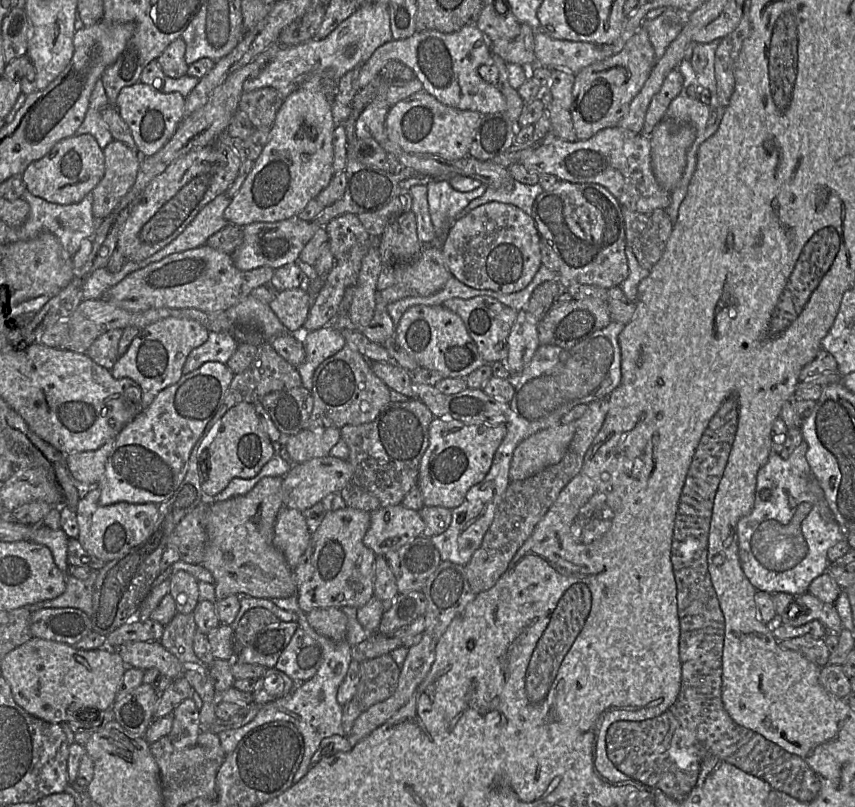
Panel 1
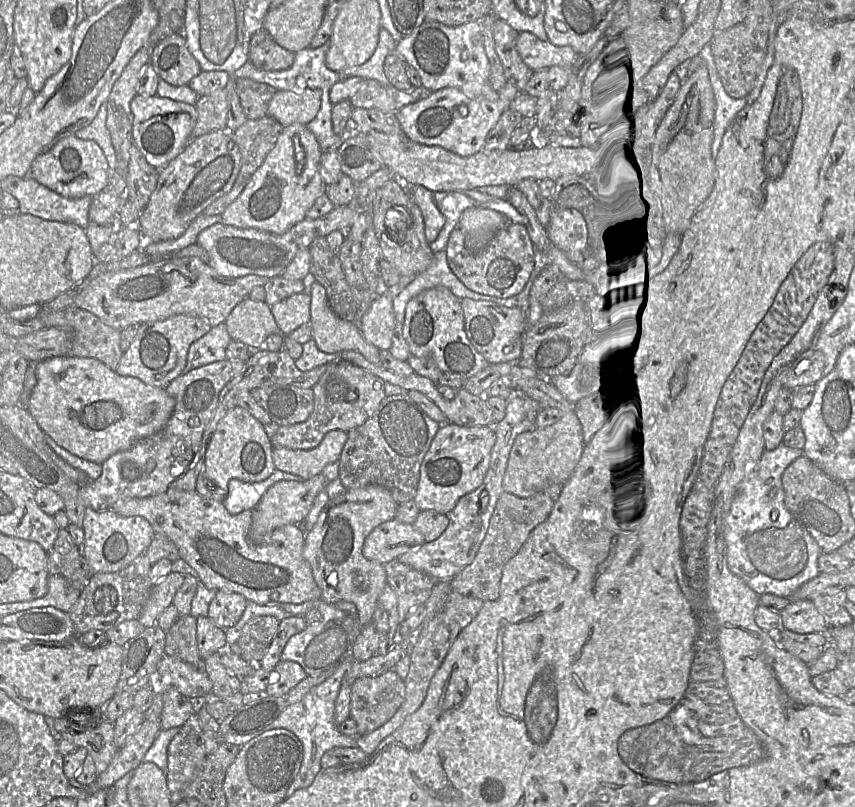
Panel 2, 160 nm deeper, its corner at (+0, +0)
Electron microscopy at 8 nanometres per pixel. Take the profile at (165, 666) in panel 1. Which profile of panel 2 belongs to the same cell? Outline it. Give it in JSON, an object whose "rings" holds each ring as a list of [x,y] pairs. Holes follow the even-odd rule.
{"rings":[[[166,654],[157,668],[157,685],[172,685],[188,699],[206,696],[212,691],[212,683],[204,668],[195,668]]]}

